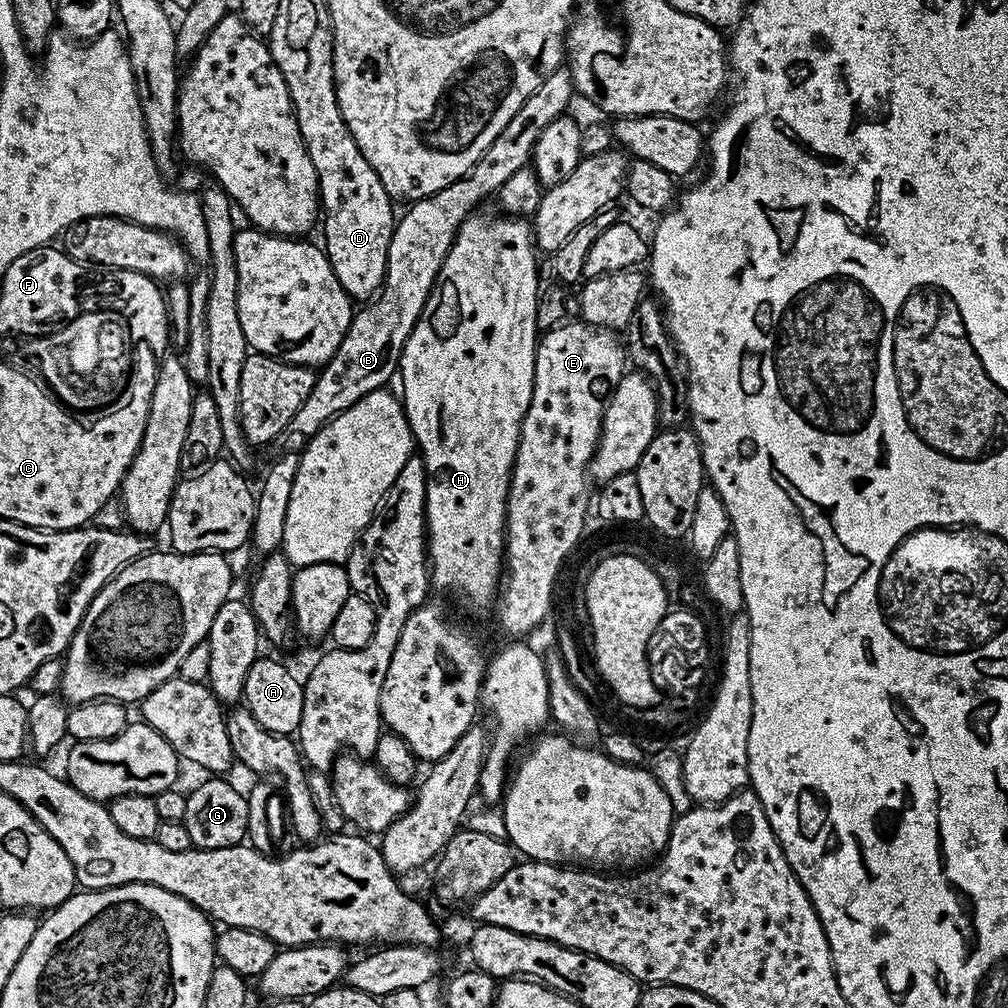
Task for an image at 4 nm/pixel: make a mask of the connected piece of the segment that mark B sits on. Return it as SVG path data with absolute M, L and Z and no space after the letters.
M561 66L544 79L542 86L538 86L538 90L534 90L534 94L530 94L530 98L526 98L522 110L518 110L518 114L514 114L514 118L510 118L510 122L506 122L506 130L502 130L502 134L498 134L498 138L494 138L494 142L490 142L490 146L484 151L482 158L478 158L478 162L467 176L455 180L453 184L438 190L432 196L423 196L422 199L407 205L408 213L401 220L399 217L392 229L390 250L388 251L388 269L378 295L371 302L365 303L361 307L365 307L361 312L359 309L353 315L352 325L346 330L338 350L330 357L328 363L319 369L316 385L310 390L304 405L294 414L290 425L291 431L296 431L298 435L304 436L303 438L311 438L318 429L323 428L342 410L354 406L354 402L358 402L366 394L381 391L387 385L384 383L391 376L393 379L397 375L402 350L422 314L422 306L426 306L426 298L430 294L430 290L436 284L438 270L442 266L446 254L456 242L456 231L465 220L475 213L472 211L475 210L479 200L486 199L491 192L492 195L499 193L501 186L508 179L514 174L518 174L518 170L525 168L532 159L532 147L536 145L540 131L569 111L568 103L571 102L572 96L574 97L572 74L567 67Z

